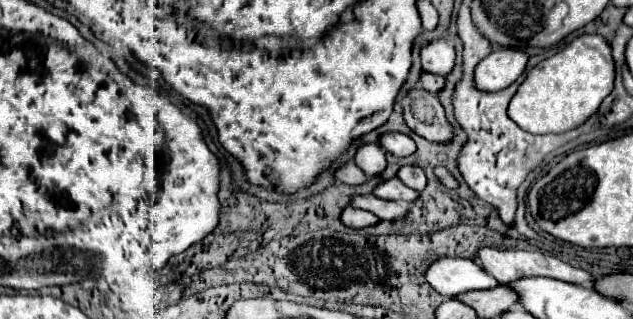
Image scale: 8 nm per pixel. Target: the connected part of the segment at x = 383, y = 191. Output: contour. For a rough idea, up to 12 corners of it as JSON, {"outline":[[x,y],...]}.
{"outline":[[397,177],[381,181],[373,189],[375,197],[389,201],[413,201],[417,191]]}

